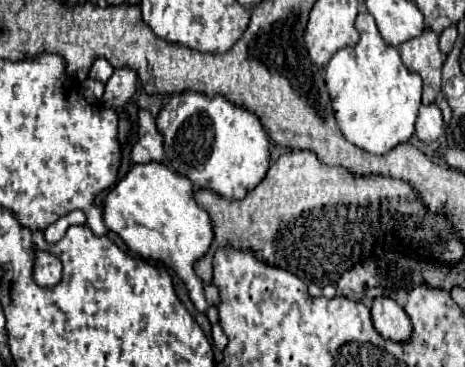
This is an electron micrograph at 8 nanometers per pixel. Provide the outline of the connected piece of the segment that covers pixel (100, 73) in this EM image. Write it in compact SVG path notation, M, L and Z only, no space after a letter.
M98 58L98 60L94 60L88 76L94 80L100 80L100 82L108 82L112 72L114 72L114 68L110 66L110 62L106 58Z

